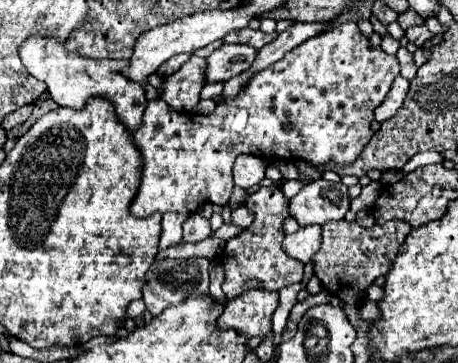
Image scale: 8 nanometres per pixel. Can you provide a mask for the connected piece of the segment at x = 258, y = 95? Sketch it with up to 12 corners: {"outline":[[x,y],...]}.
{"outline":[[346,22],[206,116],[152,100],[130,206],[226,206],[240,154],[352,164],[398,74]]}

